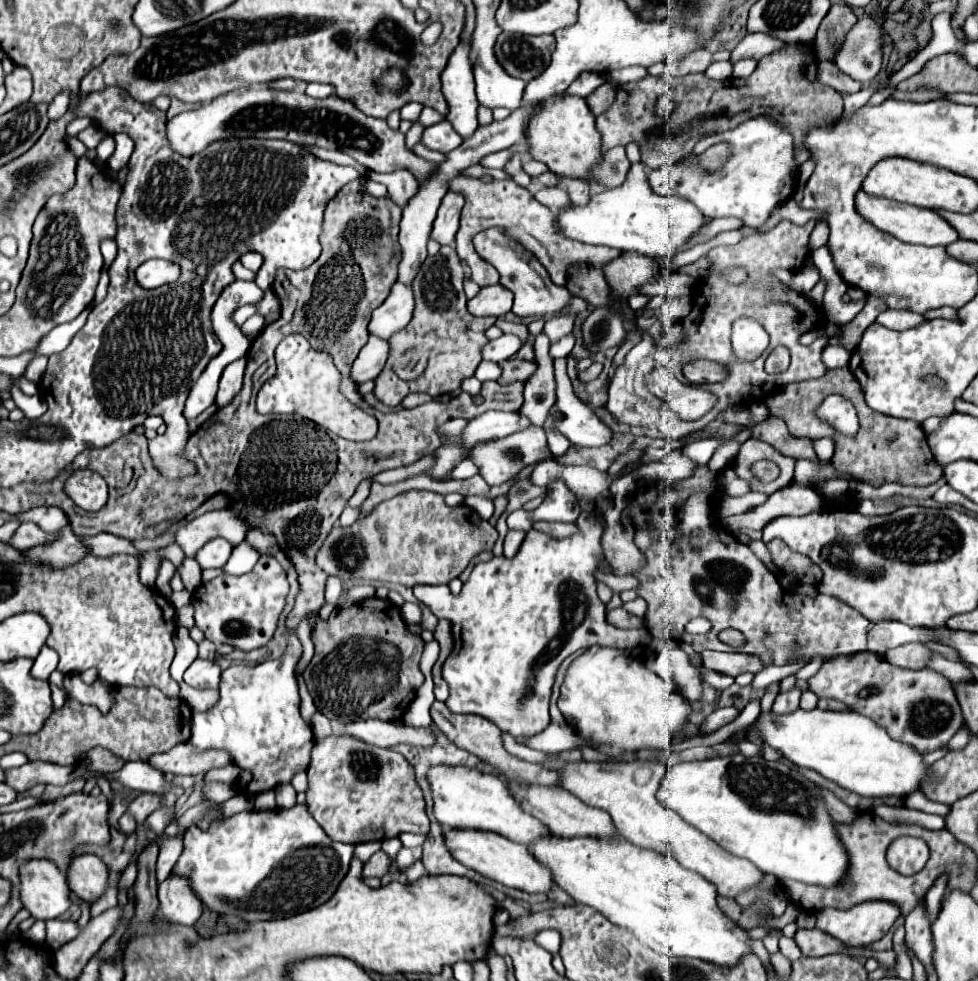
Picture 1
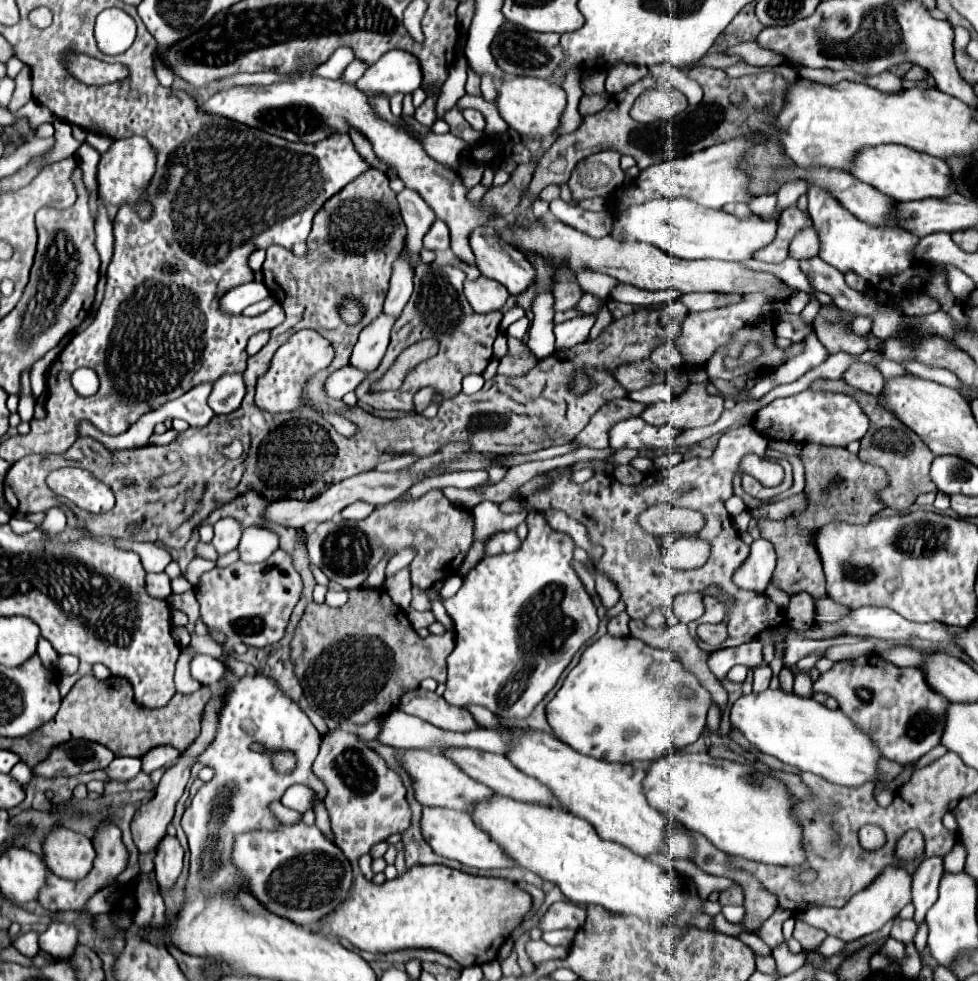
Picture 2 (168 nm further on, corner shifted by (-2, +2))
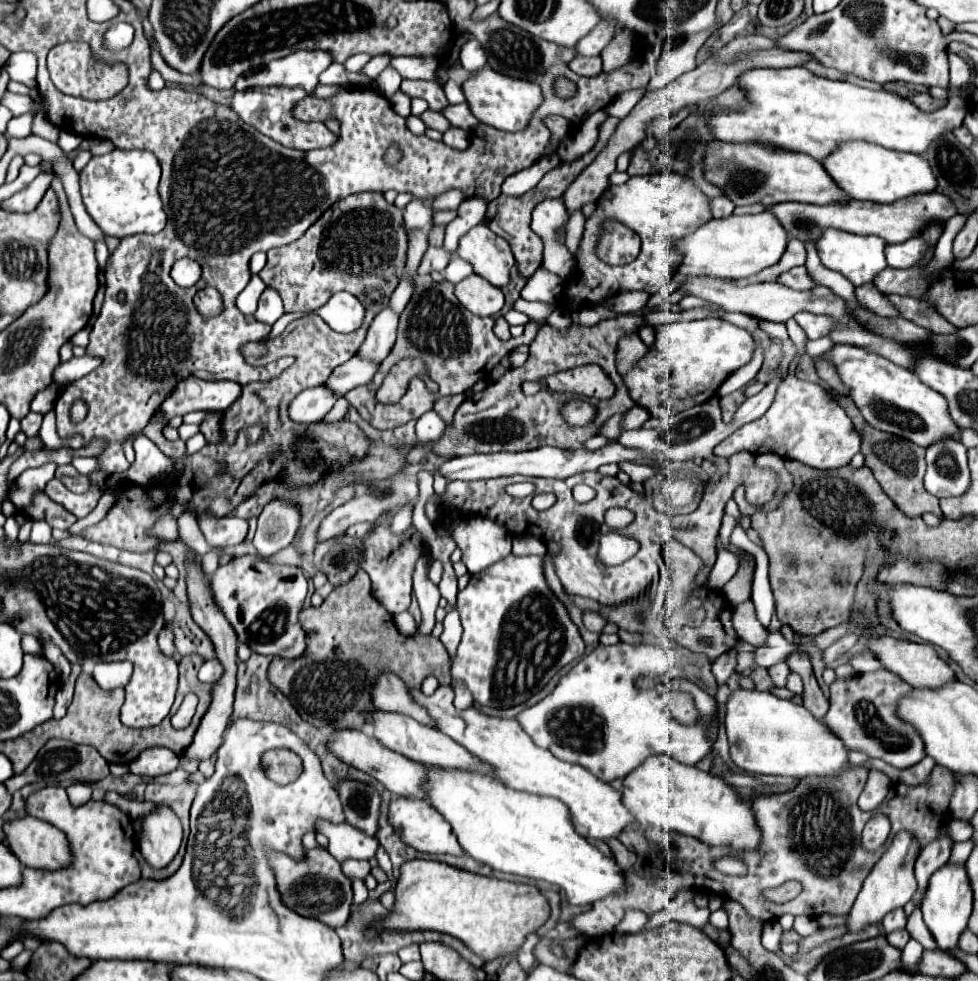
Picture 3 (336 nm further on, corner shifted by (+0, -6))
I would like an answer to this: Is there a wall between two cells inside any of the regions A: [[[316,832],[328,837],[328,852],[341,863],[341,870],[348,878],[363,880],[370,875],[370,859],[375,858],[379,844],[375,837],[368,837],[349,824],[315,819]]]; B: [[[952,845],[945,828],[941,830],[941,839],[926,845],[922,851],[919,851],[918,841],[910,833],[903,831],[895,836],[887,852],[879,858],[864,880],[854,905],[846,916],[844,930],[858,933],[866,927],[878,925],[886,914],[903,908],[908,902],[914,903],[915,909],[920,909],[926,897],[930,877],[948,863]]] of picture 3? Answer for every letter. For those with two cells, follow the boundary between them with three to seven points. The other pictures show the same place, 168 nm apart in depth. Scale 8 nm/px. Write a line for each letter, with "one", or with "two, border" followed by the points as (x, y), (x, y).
A: two, border (368, 861), (366, 859), (346, 858), (340, 862)
B: two, border (919, 851), (913, 865), (916, 888), (911, 896), (911, 901)

